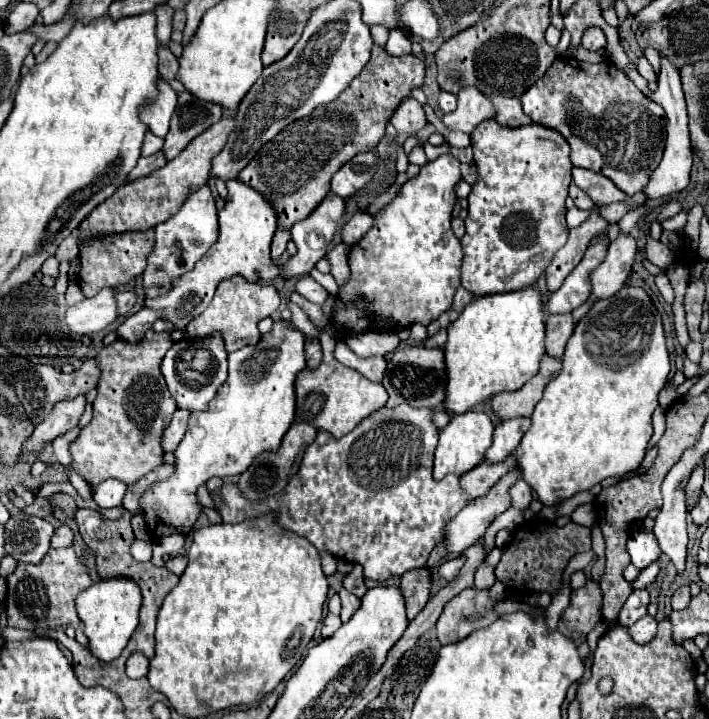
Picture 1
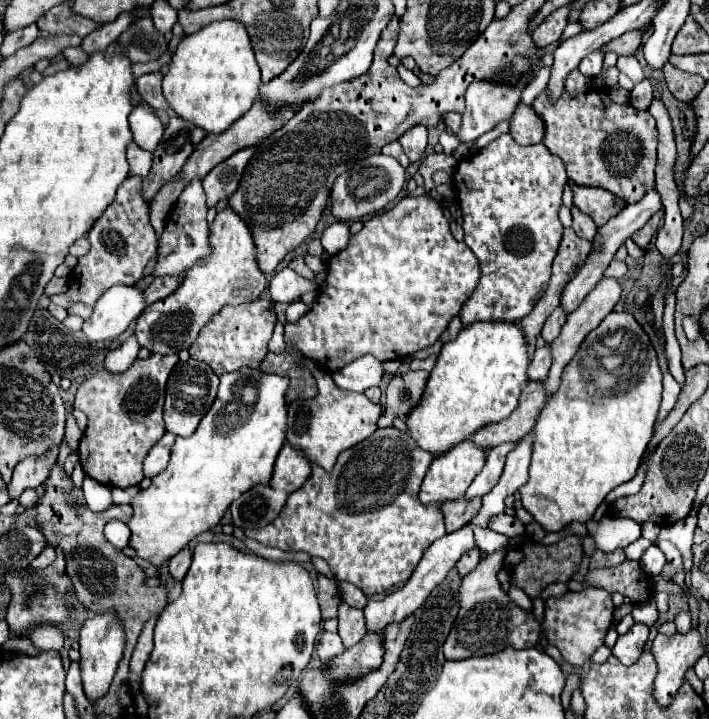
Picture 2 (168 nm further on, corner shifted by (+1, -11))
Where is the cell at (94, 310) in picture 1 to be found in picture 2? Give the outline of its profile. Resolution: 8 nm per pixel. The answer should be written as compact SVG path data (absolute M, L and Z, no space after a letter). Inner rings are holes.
M110 287L96 301L90 319L82 325L82 331L90 341L112 341L122 335L144 309L144 297L138 287Z

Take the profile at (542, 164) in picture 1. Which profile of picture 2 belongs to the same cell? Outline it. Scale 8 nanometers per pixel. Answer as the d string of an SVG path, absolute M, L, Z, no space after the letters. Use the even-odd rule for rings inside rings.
M508 133L500 135L486 147L482 147L474 157L464 159L456 167L454 185L458 191L458 203L464 217L464 239L466 245L480 261L480 281L474 293L466 299L460 309L460 319L464 325L474 321L520 321L528 315L534 303L546 291L552 273L552 261L562 241L562 223L558 211L562 205L562 191L568 185L566 169L558 155L550 153L542 143L522 147Z

